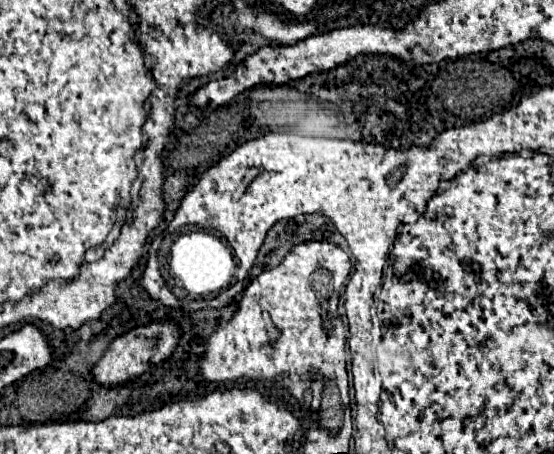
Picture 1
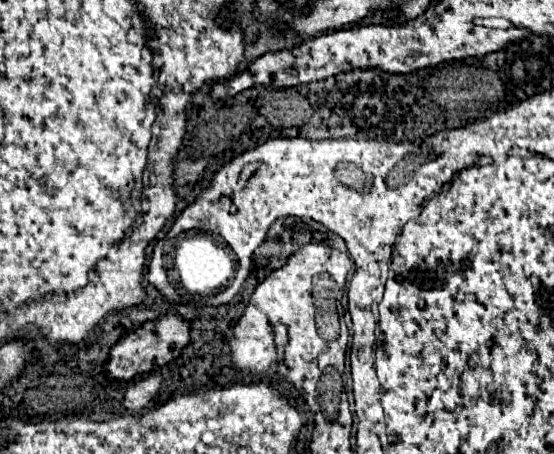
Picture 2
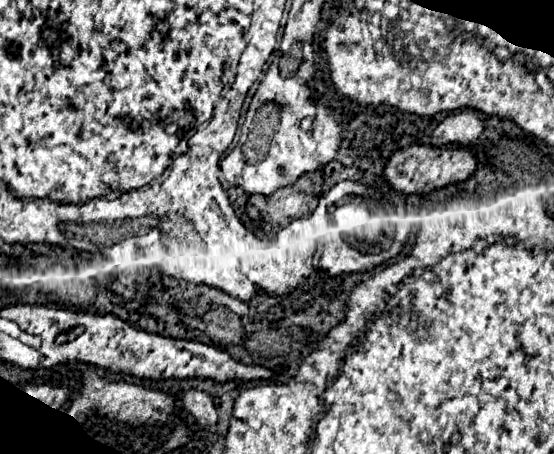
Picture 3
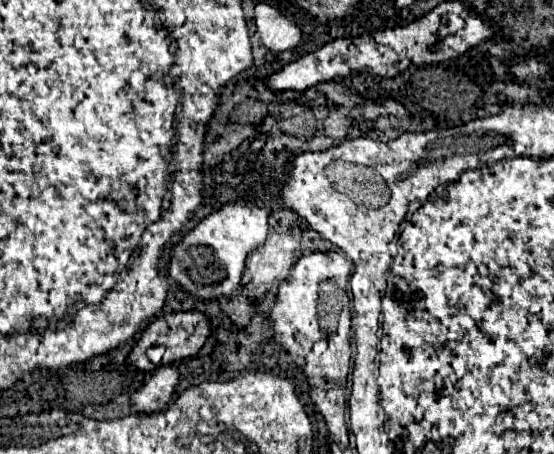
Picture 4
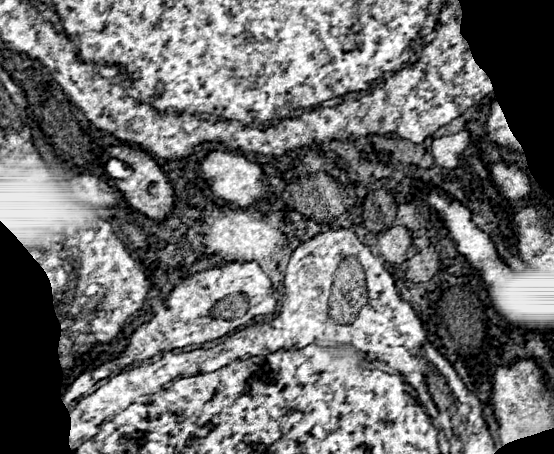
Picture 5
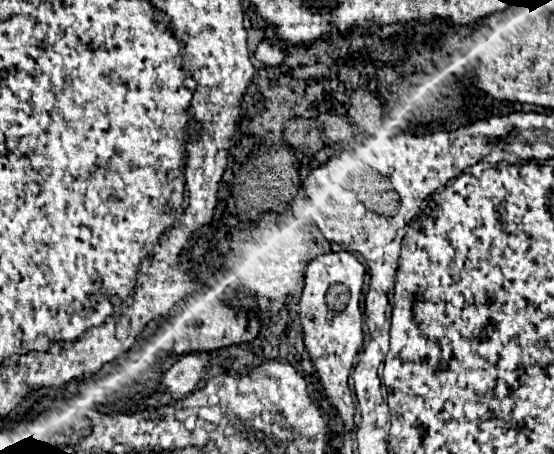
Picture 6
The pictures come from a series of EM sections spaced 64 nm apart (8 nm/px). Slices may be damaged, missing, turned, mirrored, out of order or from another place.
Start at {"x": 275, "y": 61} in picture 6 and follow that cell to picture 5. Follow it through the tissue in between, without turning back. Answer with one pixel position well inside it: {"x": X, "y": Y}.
{"x": 446, "y": 151}

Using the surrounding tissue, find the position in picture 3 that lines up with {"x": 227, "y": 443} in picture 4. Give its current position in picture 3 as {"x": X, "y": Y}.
{"x": 406, "y": 50}

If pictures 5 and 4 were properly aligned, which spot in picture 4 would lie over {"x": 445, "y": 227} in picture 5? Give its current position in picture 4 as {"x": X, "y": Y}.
{"x": 343, "y": 72}

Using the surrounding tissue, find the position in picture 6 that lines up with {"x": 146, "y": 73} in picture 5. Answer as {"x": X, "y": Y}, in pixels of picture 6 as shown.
{"x": 81, "y": 289}

